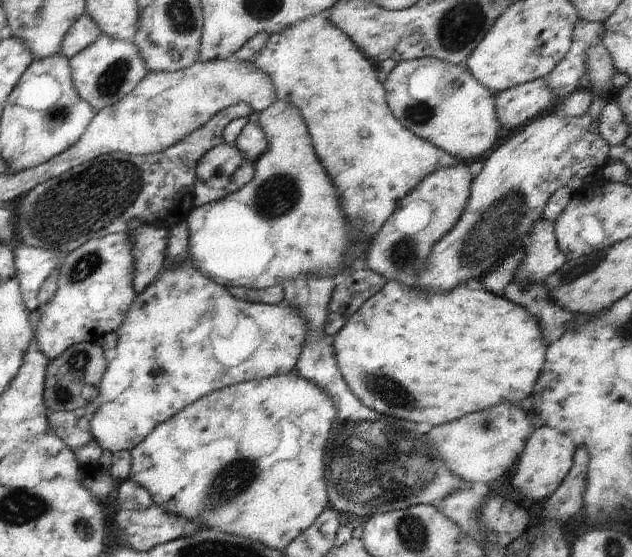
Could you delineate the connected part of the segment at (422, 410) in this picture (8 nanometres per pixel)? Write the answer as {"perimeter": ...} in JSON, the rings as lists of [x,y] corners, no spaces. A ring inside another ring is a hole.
{"perimeter":[[[388,281],[384,288],[380,289],[376,295],[372,295],[361,309],[358,309],[350,317],[350,321],[342,327],[342,330],[334,335],[334,355],[336,355],[338,368],[353,396],[380,415],[410,421],[414,424],[430,423],[431,426],[443,425],[461,419],[466,415],[490,409],[490,407],[504,403],[504,401],[520,404],[522,400],[532,394],[540,371],[546,363],[547,347],[548,345],[542,339],[542,329],[540,329],[539,322],[524,307],[487,290],[468,289],[465,284],[452,289],[452,291],[446,291],[446,293],[430,293],[430,291],[412,289],[412,286],[402,285],[398,281]]]}

